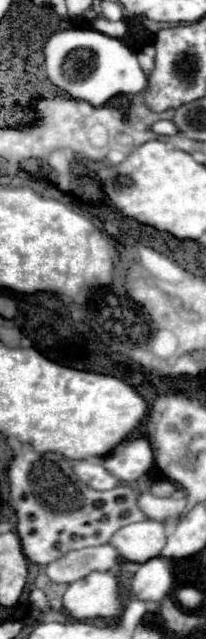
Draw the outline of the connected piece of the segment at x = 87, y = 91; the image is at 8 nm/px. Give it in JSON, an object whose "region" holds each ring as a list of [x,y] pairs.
{"region":[[[91,28],[61,30],[53,34],[47,40],[43,54],[47,78],[71,98],[85,100],[91,106],[103,106],[115,94],[137,94],[147,86],[147,78],[137,62],[135,52],[129,50],[121,40]]]}

